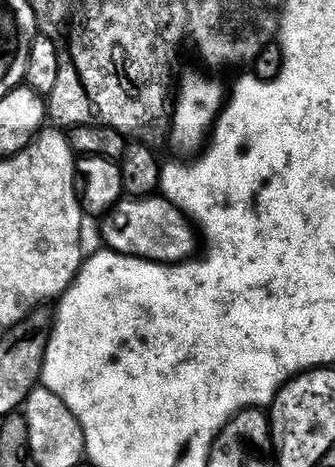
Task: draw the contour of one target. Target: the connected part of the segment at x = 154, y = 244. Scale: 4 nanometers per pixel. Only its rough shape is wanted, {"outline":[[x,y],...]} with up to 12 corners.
{"outline":[[167,197],[104,214],[109,250],[144,263],[193,256],[198,233]]}

